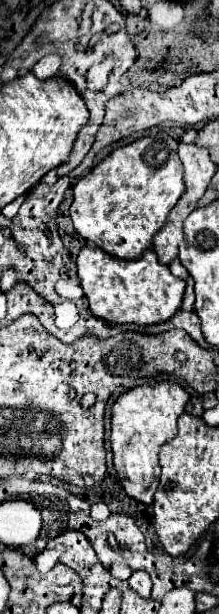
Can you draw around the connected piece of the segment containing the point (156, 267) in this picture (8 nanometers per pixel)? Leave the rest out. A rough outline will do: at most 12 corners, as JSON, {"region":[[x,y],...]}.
{"region":[[95,245],[77,255],[93,317],[155,325],[185,283],[155,251],[125,261]]}

